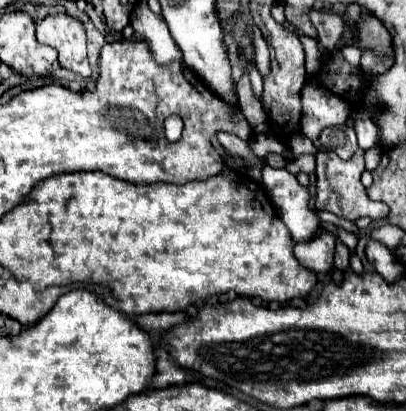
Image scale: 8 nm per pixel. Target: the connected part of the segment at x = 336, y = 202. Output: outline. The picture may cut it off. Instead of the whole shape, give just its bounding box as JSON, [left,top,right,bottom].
[316,149,388,221]

